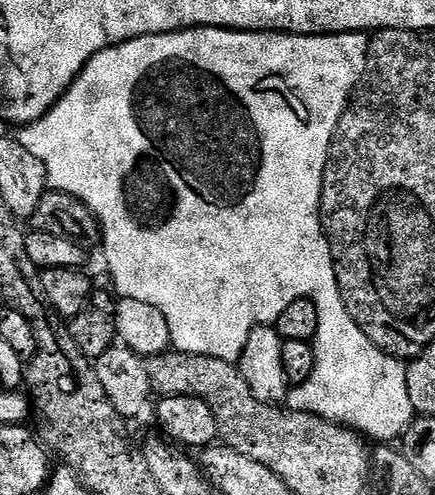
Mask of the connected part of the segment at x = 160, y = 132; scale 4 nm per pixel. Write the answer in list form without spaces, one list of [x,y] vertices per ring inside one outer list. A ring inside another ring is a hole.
[[[183,28],[180,32],[165,32],[159,36],[141,36],[135,40],[129,40],[123,44],[116,45],[115,48],[109,48],[100,54],[96,54],[82,67],[82,73],[74,79],[69,90],[39,120],[31,124],[23,124],[17,129],[16,139],[20,142],[20,146],[24,146],[24,150],[28,150],[28,154],[36,154],[36,158],[40,158],[40,162],[44,162],[46,179],[53,191],[75,196],[77,200],[84,202],[84,206],[88,206],[88,210],[94,212],[94,216],[98,220],[98,227],[102,229],[100,249],[102,248],[103,254],[106,255],[106,264],[110,267],[111,278],[114,279],[115,289],[113,288],[113,291],[121,298],[136,299],[137,301],[148,302],[151,306],[156,306],[156,309],[160,310],[161,314],[164,314],[165,321],[168,322],[168,328],[171,332],[170,343],[173,351],[187,352],[188,354],[204,354],[208,358],[220,358],[221,360],[231,362],[241,361],[244,346],[248,346],[250,331],[260,324],[277,325],[280,314],[284,314],[284,309],[292,306],[294,300],[322,302],[322,299],[330,292],[331,298],[327,300],[326,306],[322,304],[318,307],[320,326],[312,341],[314,353],[316,354],[316,370],[312,374],[312,378],[308,378],[308,382],[297,385],[293,389],[292,406],[297,412],[307,412],[313,416],[322,416],[325,420],[331,420],[333,424],[343,424],[346,428],[353,428],[355,432],[361,434],[363,437],[369,438],[371,441],[374,439],[376,440],[375,442],[394,442],[401,437],[406,427],[416,418],[416,413],[412,406],[412,398],[408,398],[408,382],[406,381],[407,365],[399,360],[397,356],[389,356],[387,352],[377,348],[368,338],[368,334],[364,334],[364,330],[360,330],[358,323],[348,314],[348,310],[344,306],[342,295],[338,289],[338,279],[336,278],[336,270],[334,269],[334,259],[330,253],[330,243],[326,241],[326,233],[322,230],[322,219],[320,218],[322,179],[324,178],[324,170],[328,162],[330,144],[334,140],[338,123],[346,109],[346,103],[349,102],[350,95],[354,93],[354,88],[358,85],[358,79],[364,74],[366,55],[369,49],[370,36],[364,32],[340,32],[332,36],[291,36],[288,32],[236,32],[233,28]]]

